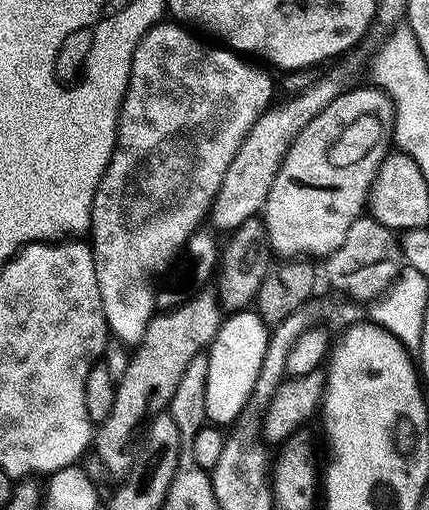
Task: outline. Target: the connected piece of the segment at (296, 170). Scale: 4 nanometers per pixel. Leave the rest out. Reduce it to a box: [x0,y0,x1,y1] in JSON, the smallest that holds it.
[264,86,394,257]

